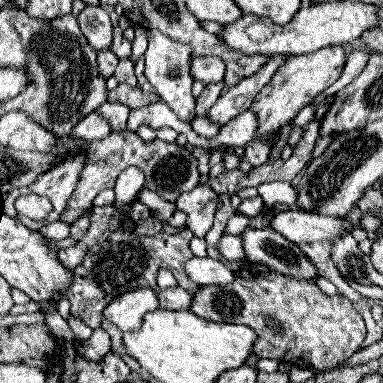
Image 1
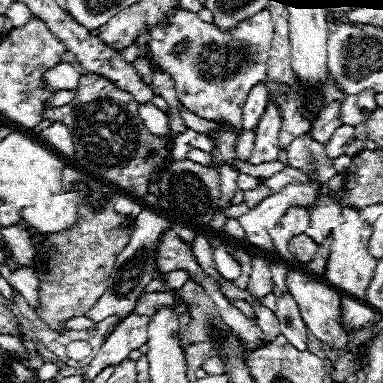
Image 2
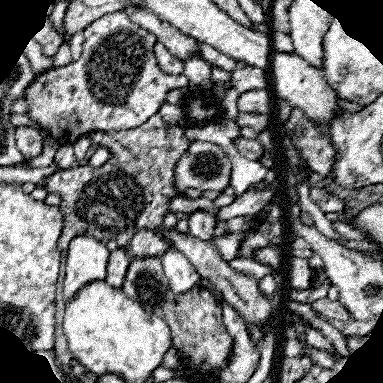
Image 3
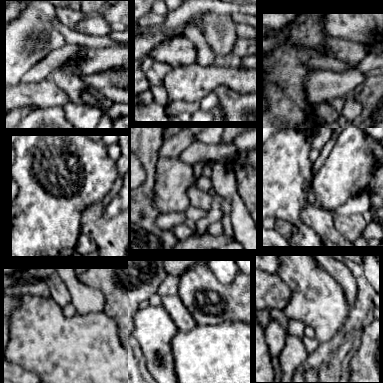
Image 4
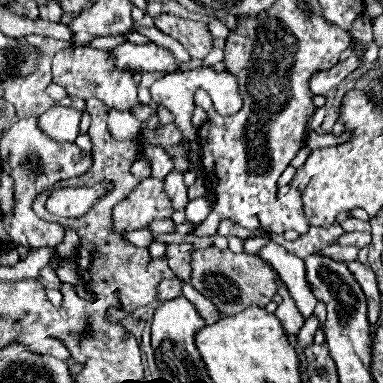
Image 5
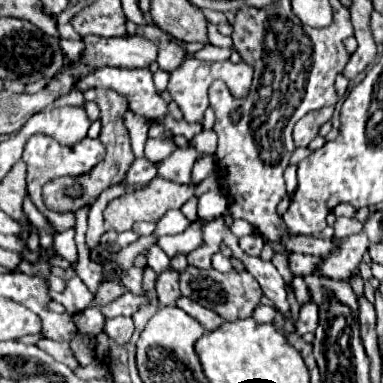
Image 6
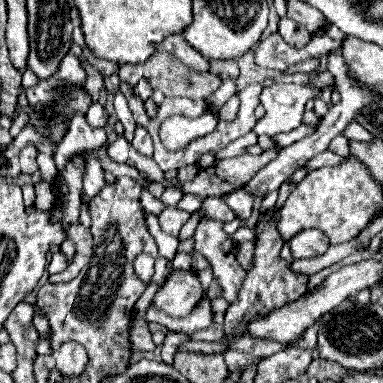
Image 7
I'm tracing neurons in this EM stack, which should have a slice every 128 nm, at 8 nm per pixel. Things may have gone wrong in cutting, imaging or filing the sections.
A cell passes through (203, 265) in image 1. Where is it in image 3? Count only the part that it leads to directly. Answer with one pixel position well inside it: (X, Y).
(181, 274)

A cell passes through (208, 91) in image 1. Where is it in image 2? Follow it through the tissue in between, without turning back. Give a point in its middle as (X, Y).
(302, 248)

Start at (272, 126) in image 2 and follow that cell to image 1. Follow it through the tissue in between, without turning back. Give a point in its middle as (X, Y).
(118, 115)

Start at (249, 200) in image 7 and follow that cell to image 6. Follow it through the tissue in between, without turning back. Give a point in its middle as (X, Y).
(138, 126)

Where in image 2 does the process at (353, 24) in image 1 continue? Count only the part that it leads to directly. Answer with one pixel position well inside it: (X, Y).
(350, 268)

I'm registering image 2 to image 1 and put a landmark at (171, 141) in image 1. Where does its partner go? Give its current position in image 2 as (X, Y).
(220, 198)

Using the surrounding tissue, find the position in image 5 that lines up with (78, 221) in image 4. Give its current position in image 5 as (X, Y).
(56, 218)

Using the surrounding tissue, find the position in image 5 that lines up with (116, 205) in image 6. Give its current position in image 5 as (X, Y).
(106, 210)

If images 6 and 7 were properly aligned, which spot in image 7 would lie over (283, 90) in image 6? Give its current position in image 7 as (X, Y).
(97, 279)

